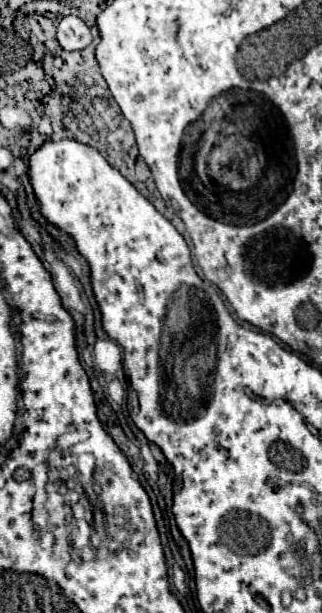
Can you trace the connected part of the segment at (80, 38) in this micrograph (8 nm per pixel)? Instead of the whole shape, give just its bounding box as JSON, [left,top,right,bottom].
[56,16,92,52]

